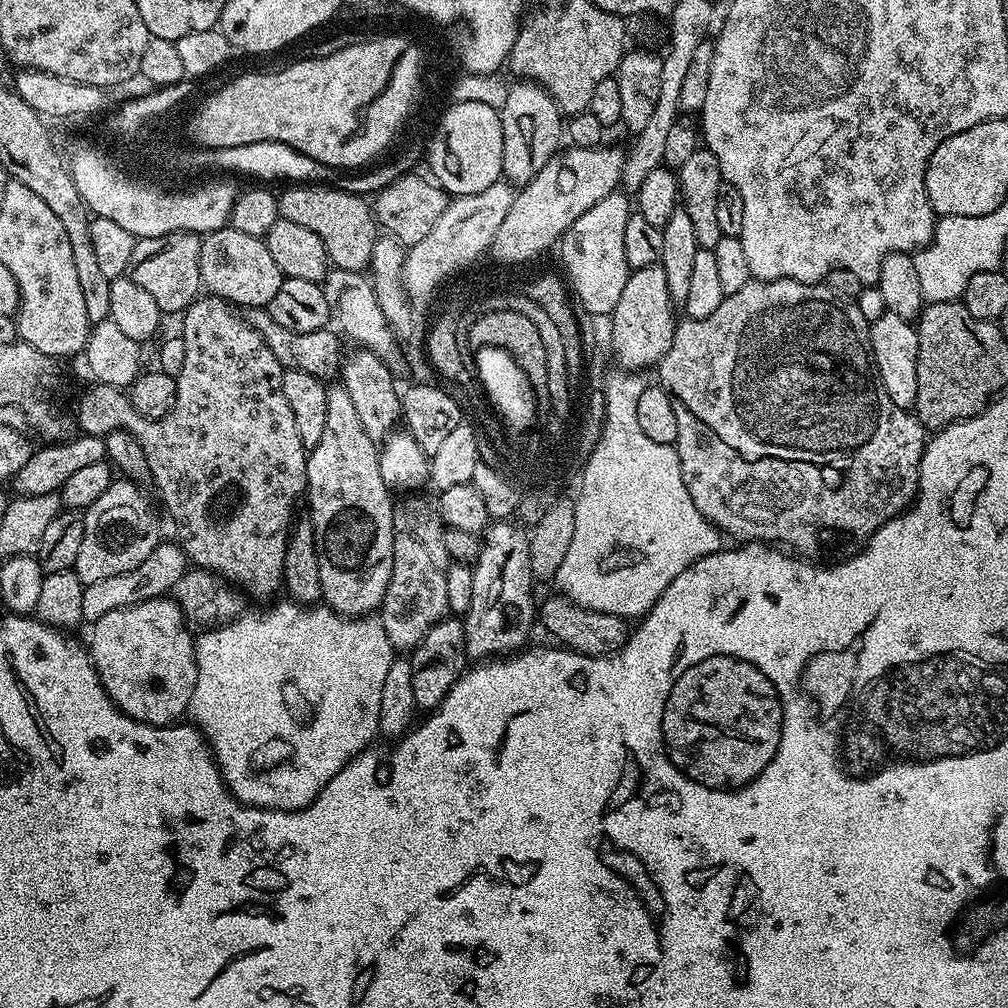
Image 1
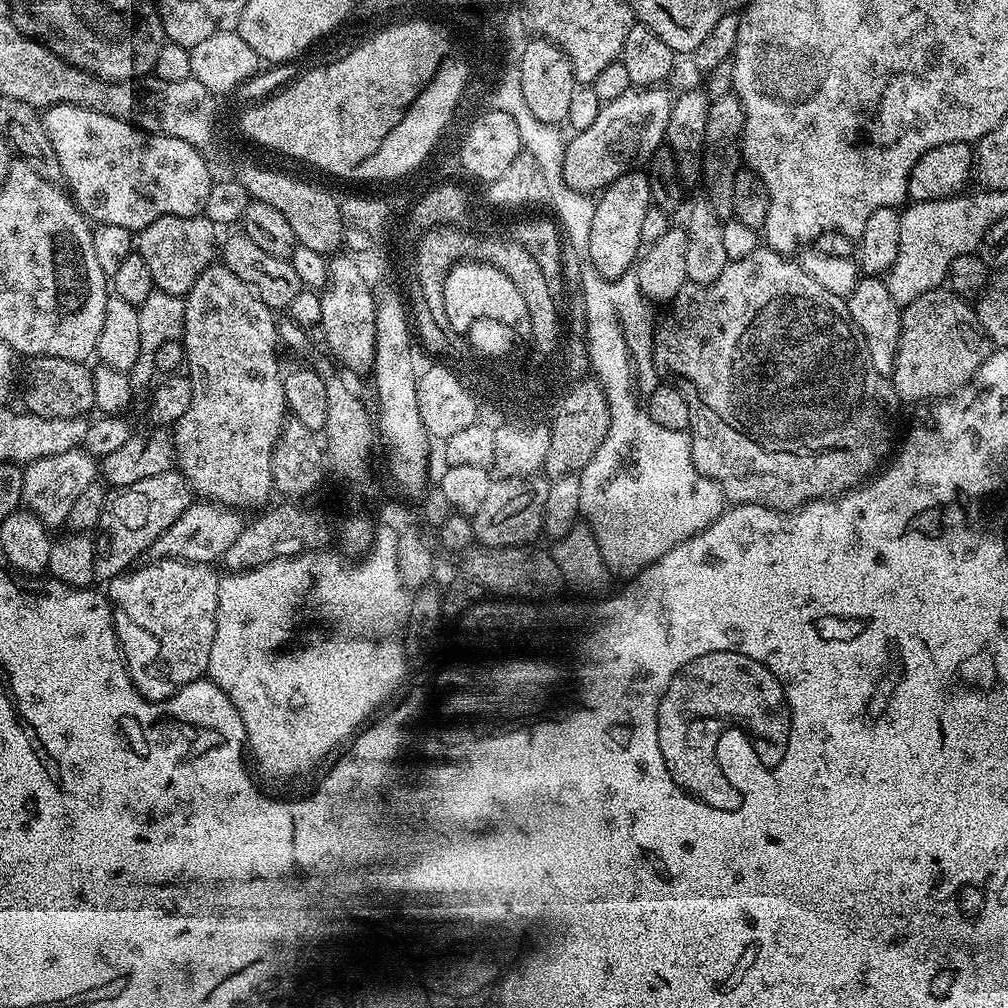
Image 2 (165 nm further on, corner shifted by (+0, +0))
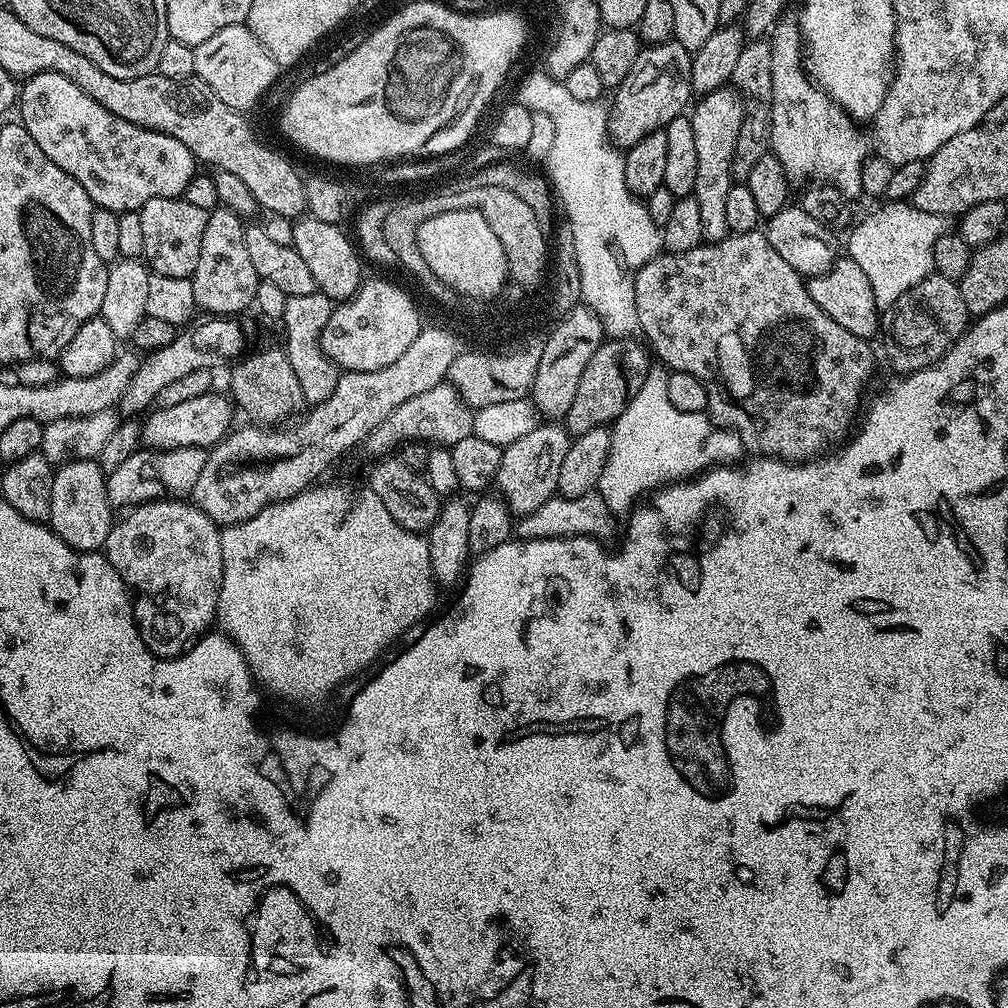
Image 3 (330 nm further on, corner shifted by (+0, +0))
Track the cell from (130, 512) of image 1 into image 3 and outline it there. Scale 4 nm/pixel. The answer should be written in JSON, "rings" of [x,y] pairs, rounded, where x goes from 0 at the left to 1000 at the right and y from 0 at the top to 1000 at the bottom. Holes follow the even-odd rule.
{"rings":[[[185,442],[164,448],[154,446],[136,446],[117,462],[117,466],[106,469],[107,497],[112,505],[126,506],[137,500],[164,494],[183,494],[192,486],[200,466],[204,463],[207,445]]]}

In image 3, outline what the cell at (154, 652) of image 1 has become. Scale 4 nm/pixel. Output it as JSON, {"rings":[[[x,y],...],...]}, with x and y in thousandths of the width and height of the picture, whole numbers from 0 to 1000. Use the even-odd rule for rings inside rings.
{"rings":[[[183,494],[150,496],[120,512],[101,547],[124,580],[133,585],[135,619],[145,641],[161,655],[181,651],[214,615],[220,577],[219,525]]]}

